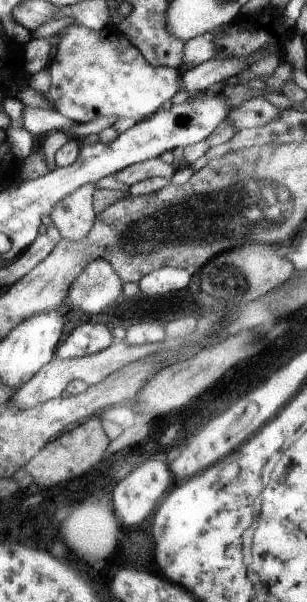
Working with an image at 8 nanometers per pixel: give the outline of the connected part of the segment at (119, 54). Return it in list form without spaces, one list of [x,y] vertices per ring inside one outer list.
[[[73,21],[52,35],[51,40],[54,52],[49,67],[50,85],[45,96],[57,113],[74,122],[88,122],[93,118],[112,114],[118,118],[132,118],[137,122],[154,115],[166,100],[181,90],[178,69],[152,66],[143,53],[117,32],[112,24],[94,31]]]

